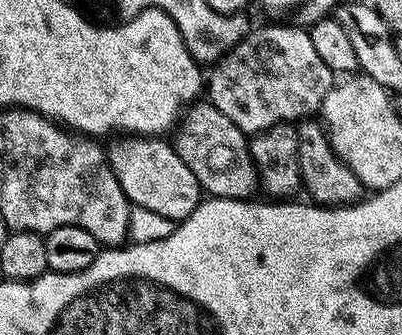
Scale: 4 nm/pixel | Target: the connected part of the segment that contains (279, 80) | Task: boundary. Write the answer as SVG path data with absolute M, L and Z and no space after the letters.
M265 25L250 30L239 44L212 66L210 77L208 74L210 104L246 135L316 114L327 91L335 84L334 71L316 54L308 30L290 25Z

